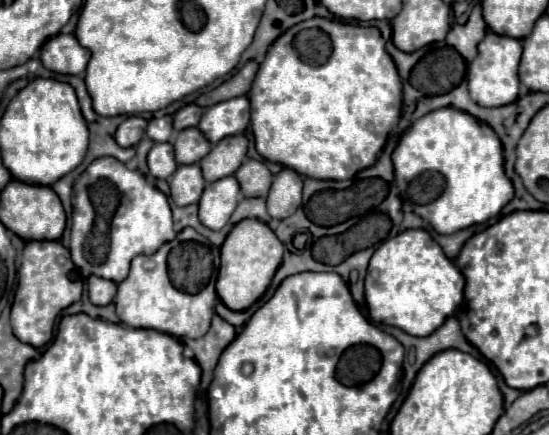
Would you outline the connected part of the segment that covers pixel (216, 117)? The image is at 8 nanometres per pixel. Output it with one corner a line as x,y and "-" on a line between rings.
236,96
210,106
204,112
198,128
212,144
216,144
226,136
244,132
248,122
250,122
250,102
246,96

